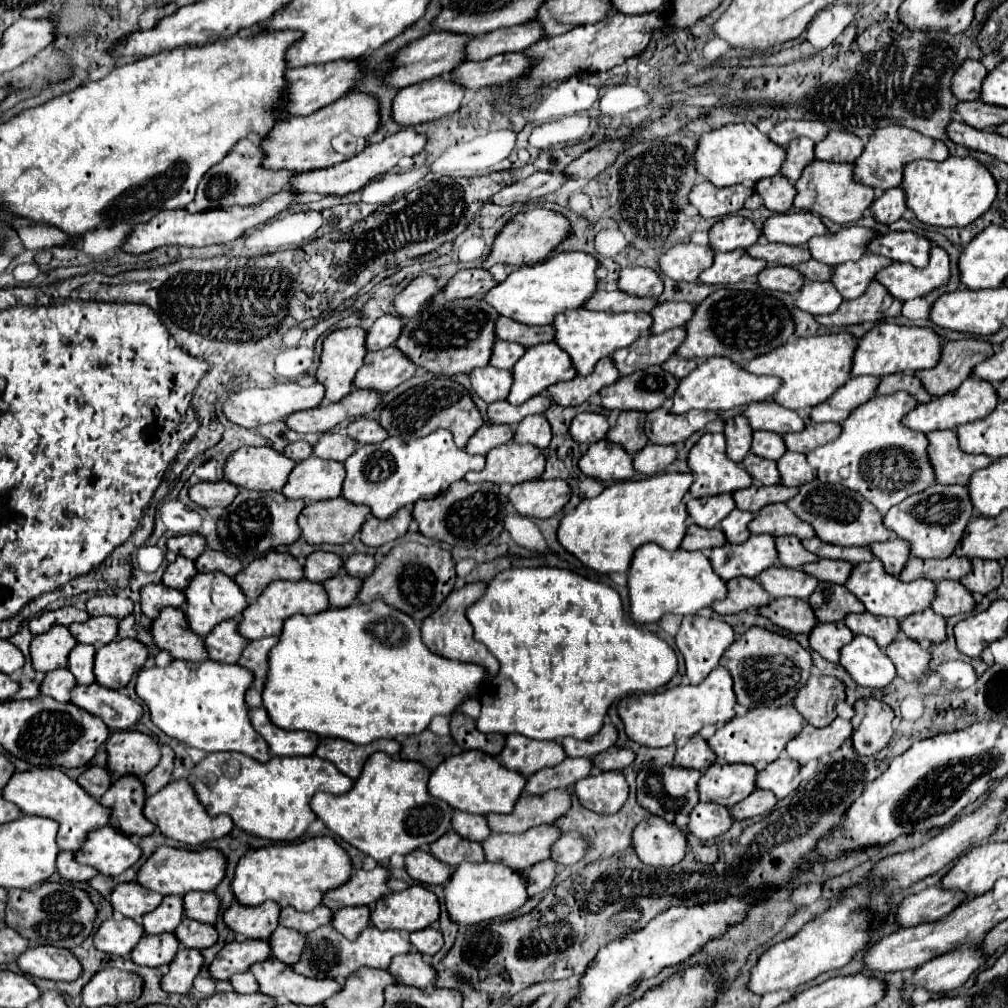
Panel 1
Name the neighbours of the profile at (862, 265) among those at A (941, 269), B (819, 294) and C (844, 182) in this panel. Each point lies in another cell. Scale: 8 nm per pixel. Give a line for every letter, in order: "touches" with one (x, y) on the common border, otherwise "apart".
A: touches (883, 268)
B: touches (837, 289)
C: apart

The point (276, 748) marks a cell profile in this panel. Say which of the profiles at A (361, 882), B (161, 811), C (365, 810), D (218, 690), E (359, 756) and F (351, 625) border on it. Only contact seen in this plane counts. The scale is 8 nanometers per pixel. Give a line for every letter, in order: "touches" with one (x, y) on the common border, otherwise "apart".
A: apart
B: apart
C: apart
D: touches (259, 733)
E: touches (317, 745)
F: touches (285, 728)

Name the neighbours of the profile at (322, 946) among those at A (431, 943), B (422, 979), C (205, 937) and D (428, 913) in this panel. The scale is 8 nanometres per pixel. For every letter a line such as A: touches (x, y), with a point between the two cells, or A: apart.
A: touches (410, 941)
B: touches (399, 954)
C: apart
D: touches (389, 929)

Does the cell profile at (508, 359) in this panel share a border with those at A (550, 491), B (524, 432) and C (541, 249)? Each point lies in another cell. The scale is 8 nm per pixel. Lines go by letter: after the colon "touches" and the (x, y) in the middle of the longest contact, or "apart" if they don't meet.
A: apart
B: apart
C: apart

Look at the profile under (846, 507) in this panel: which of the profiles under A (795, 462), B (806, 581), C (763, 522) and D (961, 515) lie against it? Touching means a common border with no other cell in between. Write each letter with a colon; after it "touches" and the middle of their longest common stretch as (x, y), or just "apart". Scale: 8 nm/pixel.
A: touches (807, 482)
B: apart
C: touches (801, 518)
D: touches (887, 526)

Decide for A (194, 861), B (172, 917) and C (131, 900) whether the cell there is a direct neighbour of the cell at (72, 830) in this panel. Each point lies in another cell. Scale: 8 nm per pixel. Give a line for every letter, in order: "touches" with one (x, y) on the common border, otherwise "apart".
A: apart
B: apart
C: apart

